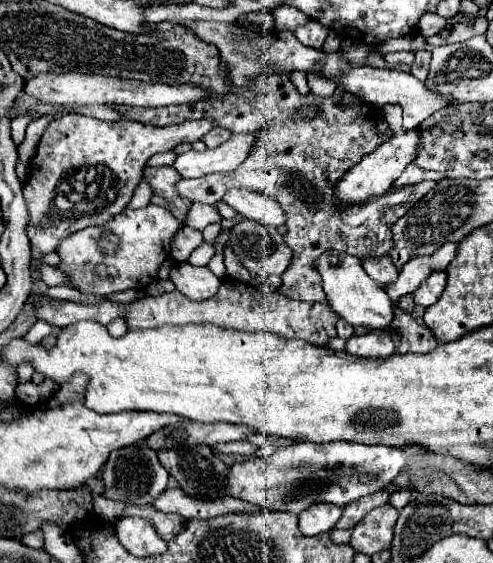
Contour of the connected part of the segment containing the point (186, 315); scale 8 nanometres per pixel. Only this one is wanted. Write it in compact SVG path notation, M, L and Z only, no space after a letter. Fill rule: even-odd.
M226 279L220 283L218 293L212 299L192 301L186 299L180 291L164 293L158 297L140 297L132 303L114 303L110 299L102 299L94 305L82 305L76 301L56 301L50 297L40 297L34 303L36 317L64 329L76 321L96 321L108 325L112 319L122 317L126 319L128 329L150 329L162 325L186 325L186 323L212 323L224 329L234 331L270 331L284 339L304 339L316 347L328 345L332 337L336 337L336 321L338 315L328 307L328 303L306 303L306 301L292 301L282 293L260 293L258 287L248 283ZM280 303L290 303L290 307L280 307Z

